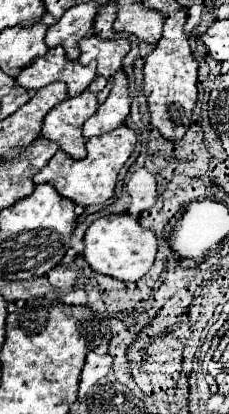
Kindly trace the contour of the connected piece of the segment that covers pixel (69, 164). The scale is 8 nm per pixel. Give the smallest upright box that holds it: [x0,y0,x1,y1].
[34,126,136,206]

